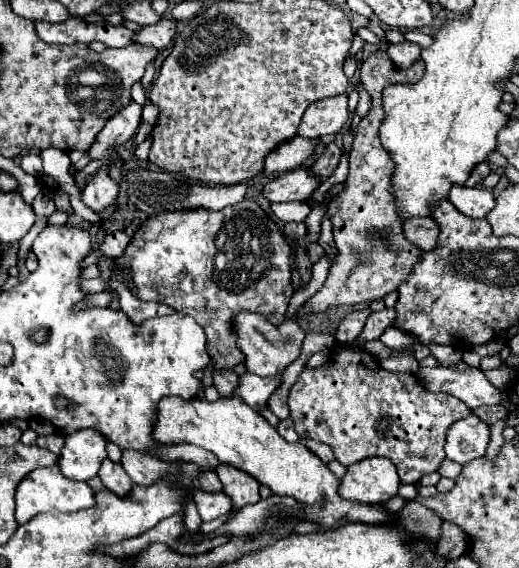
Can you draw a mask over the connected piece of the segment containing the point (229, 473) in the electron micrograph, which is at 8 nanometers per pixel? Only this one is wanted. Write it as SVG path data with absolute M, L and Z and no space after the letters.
M220 464L216 468L220 482L224 486L224 492L230 496L234 508L242 508L246 504L256 504L260 500L258 494L258 480L254 480L250 474L230 466L230 464Z

